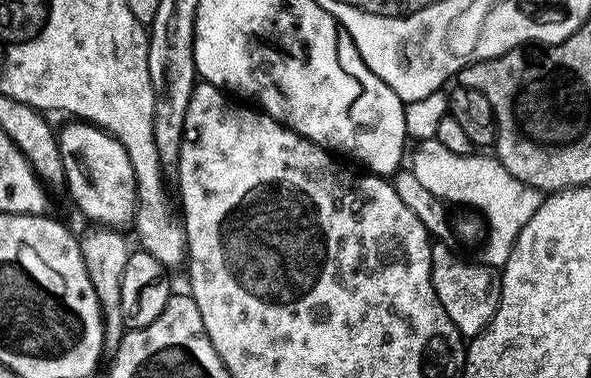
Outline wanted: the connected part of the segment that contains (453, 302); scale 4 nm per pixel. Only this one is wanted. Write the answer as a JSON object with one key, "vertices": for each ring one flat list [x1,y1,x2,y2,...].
{"vertices":[[433,244,432,286,446,315,450,315,454,327,458,327,460,336,471,339,477,337,492,322,492,316,496,314,498,281,489,266,473,263,471,260,461,257,455,257,444,245]]}

